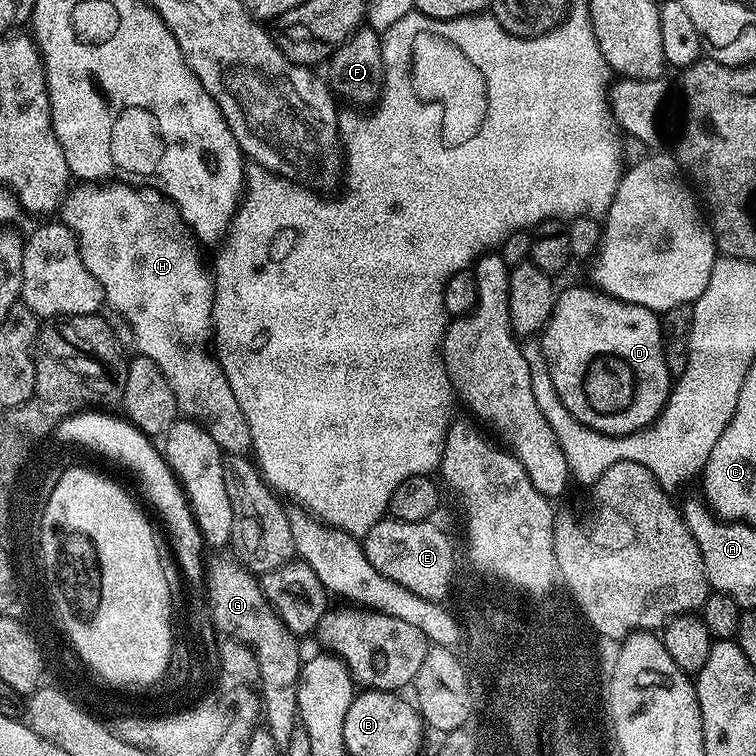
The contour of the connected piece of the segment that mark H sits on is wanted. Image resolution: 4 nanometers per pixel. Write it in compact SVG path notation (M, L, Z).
M119 182L113 183L111 186L76 186L71 189L62 205L63 223L68 225L68 229L76 235L76 240L80 243L80 253L83 261L86 262L86 268L94 274L94 278L98 278L98 282L104 291L105 301L110 305L111 311L122 314L122 318L126 318L126 322L130 322L130 326L136 335L136 348L139 355L150 358L158 366L158 370L162 370L162 374L166 374L166 378L170 382L170 390L174 390L174 398L176 399L177 409L187 419L196 421L197 424L203 424L205 430L210 434L210 438L214 438L214 442L218 442L218 446L228 454L244 454L251 449L252 439L250 438L250 426L246 422L246 414L242 414L242 406L238 406L238 398L234 398L234 390L230 390L230 382L226 382L226 374L220 368L220 362L216 359L213 352L214 333L212 331L212 293L214 291L213 277L204 270L200 265L200 260L196 256L192 256L192 252L188 249L186 241L180 237L180 232L176 229L178 220L175 215L164 216L164 212L156 203L162 200L159 192L152 188L143 186L129 186Z

